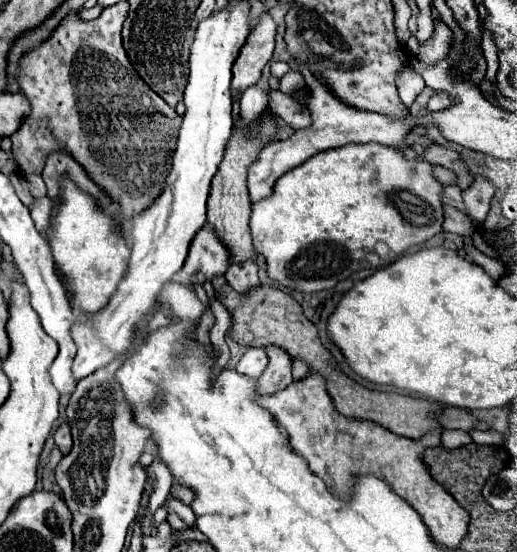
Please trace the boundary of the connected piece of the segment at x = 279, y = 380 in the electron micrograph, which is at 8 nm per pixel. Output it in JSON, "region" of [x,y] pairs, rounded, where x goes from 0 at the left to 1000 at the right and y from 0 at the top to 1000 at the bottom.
{"region":[[[515,630],[518,663],[495,688],[495,710],[507,717],[534,714],[565,696],[565,652],[545,638],[545,630]]]}

